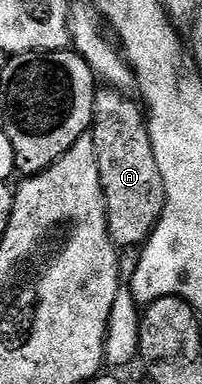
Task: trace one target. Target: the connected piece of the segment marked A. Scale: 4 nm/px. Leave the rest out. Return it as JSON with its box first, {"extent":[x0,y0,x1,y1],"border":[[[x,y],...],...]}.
{"extent":[91,87,165,250],"border":[[[112,87],[98,88],[93,104],[91,136],[99,163],[99,183],[105,196],[109,234],[113,244],[122,250],[132,245],[144,246],[165,206],[163,175],[159,175],[159,163],[155,163],[147,117],[142,106],[138,102],[137,105],[129,95]]]}

